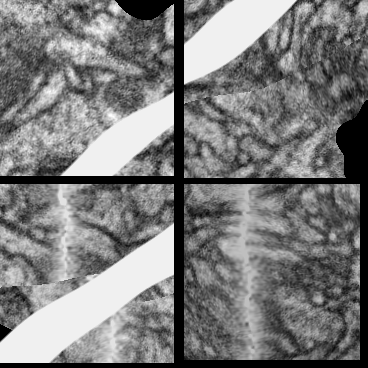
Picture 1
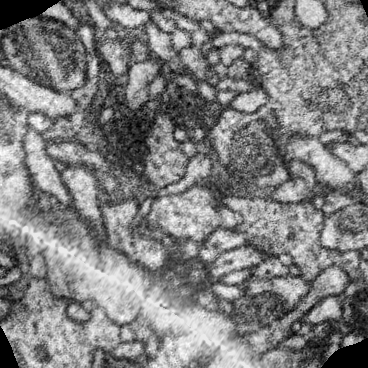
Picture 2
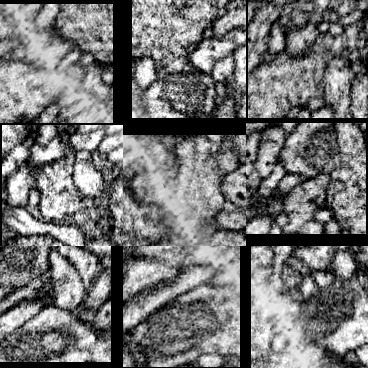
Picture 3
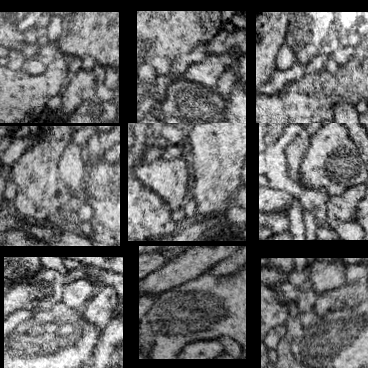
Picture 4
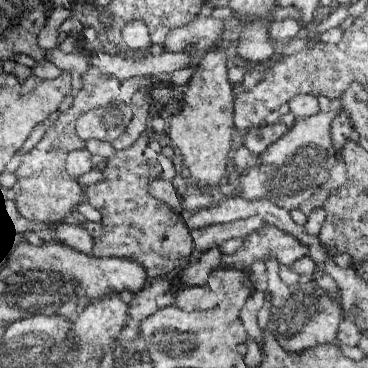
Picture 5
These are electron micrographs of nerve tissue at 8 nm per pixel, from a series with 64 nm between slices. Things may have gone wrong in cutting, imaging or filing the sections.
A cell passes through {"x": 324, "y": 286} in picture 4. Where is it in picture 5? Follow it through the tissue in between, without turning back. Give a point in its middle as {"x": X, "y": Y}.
{"x": 285, "y": 249}

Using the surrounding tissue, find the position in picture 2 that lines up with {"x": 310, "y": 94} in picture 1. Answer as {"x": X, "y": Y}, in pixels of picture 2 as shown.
{"x": 203, "y": 316}

